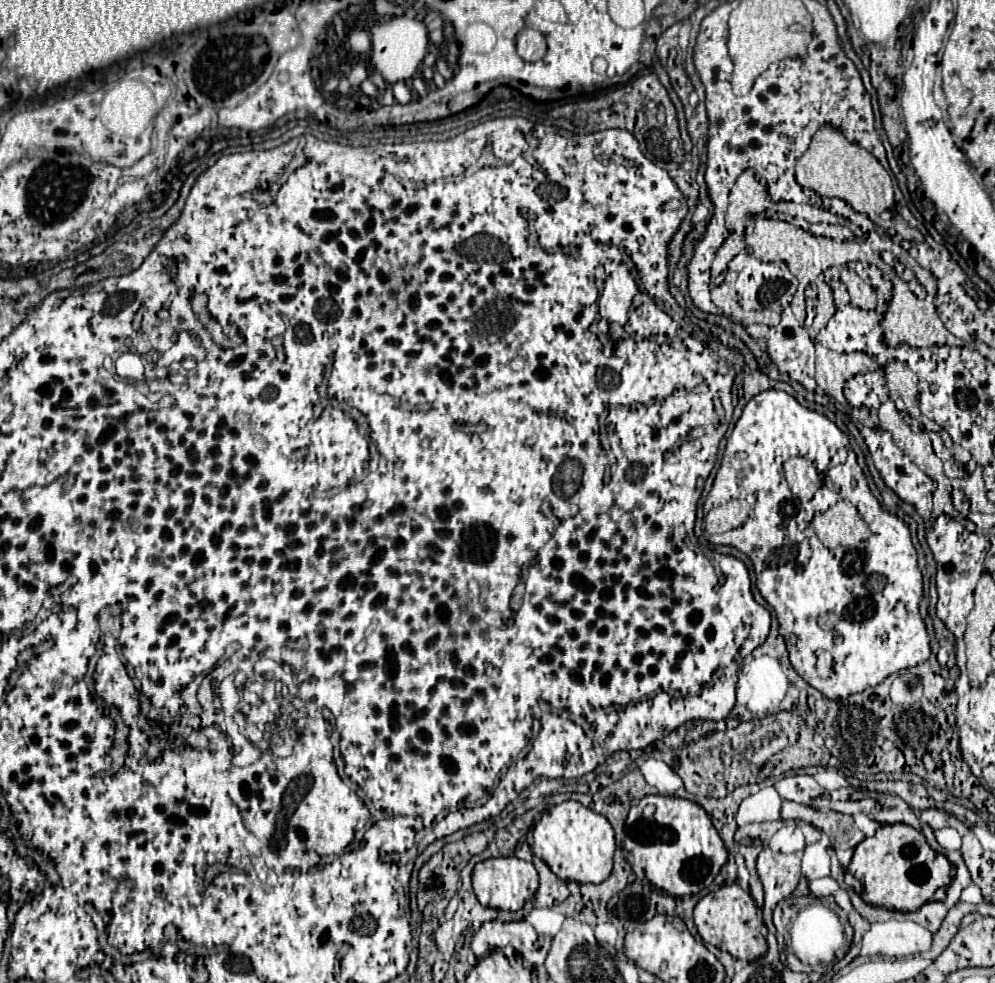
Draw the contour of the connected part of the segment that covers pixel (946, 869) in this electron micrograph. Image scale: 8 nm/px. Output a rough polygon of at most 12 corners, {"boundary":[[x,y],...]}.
{"boundary":[[907,824],[879,826],[847,872],[867,904],[917,910],[951,862]]}

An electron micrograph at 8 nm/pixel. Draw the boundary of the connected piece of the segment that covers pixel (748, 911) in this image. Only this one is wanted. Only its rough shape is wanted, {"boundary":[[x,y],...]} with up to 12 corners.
{"boundary":[[737,884],[695,906],[703,942],[753,962],[767,952],[755,900]]}

